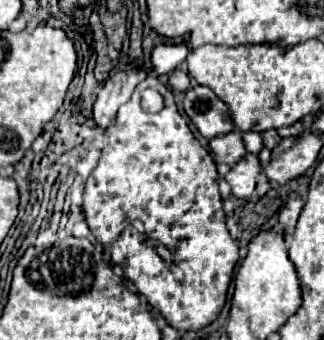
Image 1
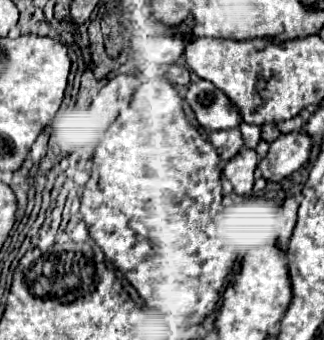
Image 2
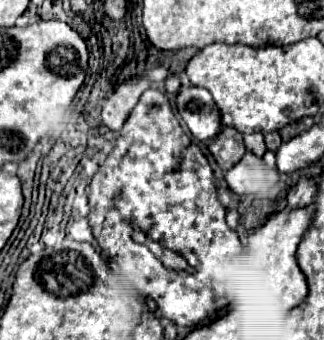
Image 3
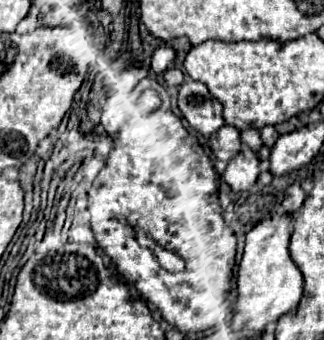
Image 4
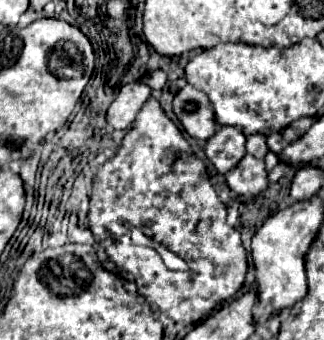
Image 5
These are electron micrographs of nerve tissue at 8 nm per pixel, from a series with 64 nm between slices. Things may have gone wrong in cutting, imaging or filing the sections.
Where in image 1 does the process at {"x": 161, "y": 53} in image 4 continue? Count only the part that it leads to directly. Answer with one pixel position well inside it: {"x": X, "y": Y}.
{"x": 165, "y": 58}

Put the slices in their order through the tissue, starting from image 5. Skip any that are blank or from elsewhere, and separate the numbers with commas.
5, 3, 4, 1, 2

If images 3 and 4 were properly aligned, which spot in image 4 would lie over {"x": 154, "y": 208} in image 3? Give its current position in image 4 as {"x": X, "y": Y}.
{"x": 157, "y": 212}

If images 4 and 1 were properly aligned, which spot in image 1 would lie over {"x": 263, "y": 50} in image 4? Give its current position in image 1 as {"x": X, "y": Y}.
{"x": 266, "y": 54}

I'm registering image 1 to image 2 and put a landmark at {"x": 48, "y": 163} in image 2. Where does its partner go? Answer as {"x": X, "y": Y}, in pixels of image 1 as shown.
{"x": 48, "y": 157}

